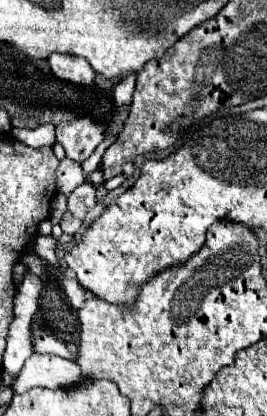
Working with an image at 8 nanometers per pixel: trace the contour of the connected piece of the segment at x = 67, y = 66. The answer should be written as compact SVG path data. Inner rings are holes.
M53 53L53 57L49 57L49 65L51 65L53 75L63 81L77 83L77 85L89 85L89 87L93 85L95 73L83 57L69 57L61 53Z

